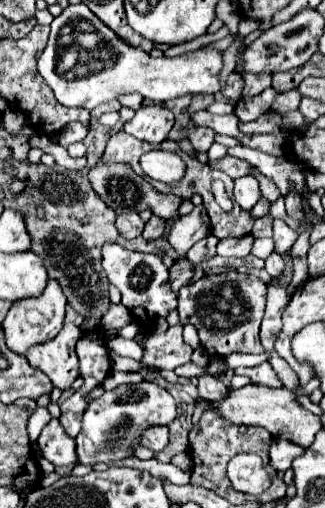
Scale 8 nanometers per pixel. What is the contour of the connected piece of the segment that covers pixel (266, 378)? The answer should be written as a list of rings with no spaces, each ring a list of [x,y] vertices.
[[[268,362],[258,364],[254,368],[236,368],[234,370],[238,376],[246,376],[250,378],[252,384],[260,384],[260,386],[270,386],[270,388],[280,388],[282,382],[276,376],[276,372],[272,370],[272,366]]]

